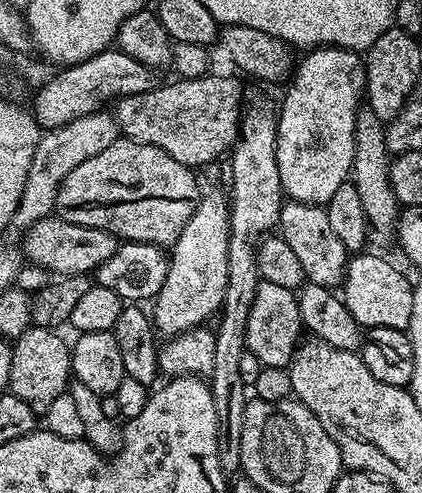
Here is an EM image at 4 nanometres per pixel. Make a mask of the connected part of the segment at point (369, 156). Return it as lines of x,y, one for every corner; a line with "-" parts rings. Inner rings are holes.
367,107
358,108
355,119
355,155
351,180
355,191
359,191
359,199
363,202
363,211
367,215
369,232
381,241
393,241
397,231
399,202
391,187
389,162
391,154
385,142
385,125

